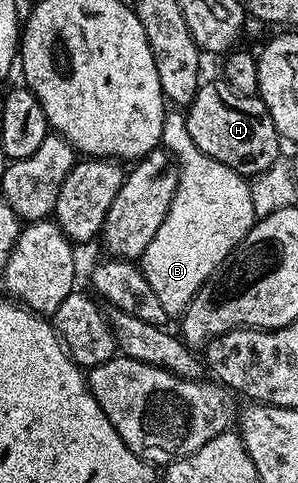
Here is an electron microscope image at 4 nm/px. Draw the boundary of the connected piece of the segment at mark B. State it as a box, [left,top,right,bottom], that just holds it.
[141,111,257,318]

